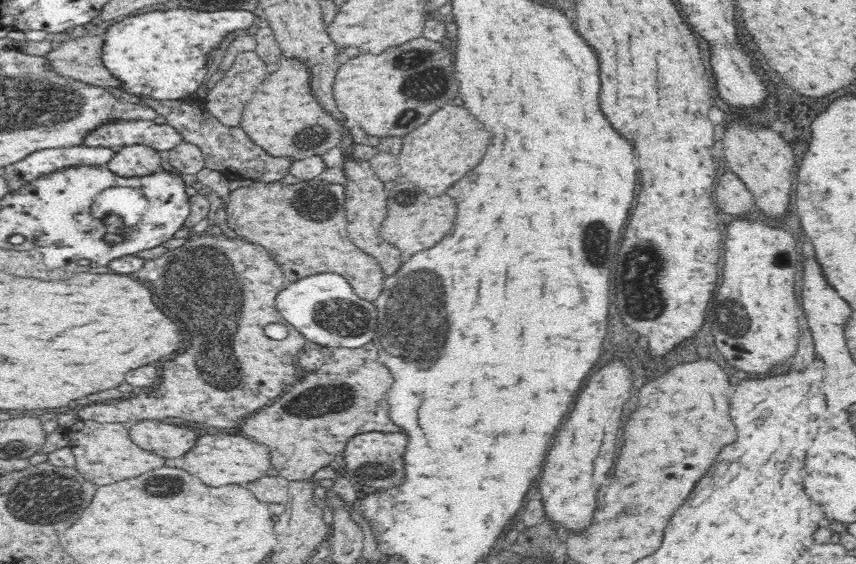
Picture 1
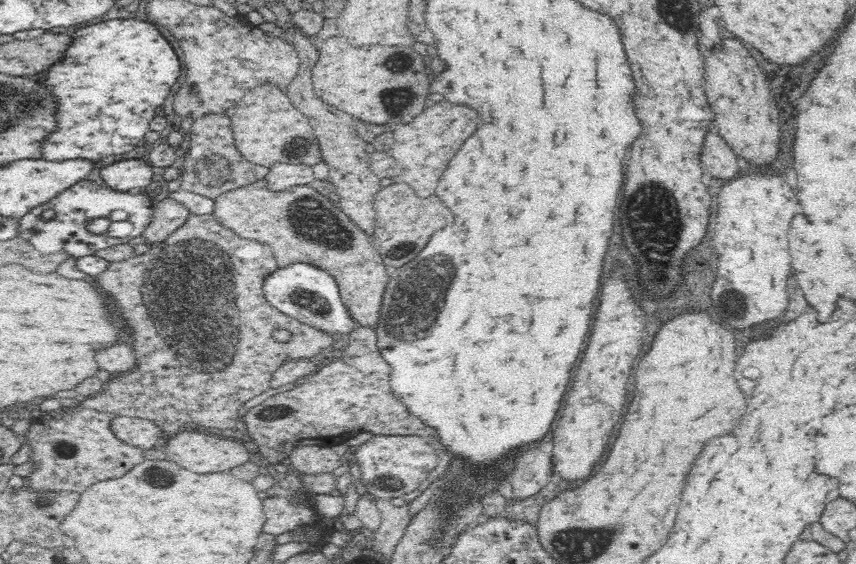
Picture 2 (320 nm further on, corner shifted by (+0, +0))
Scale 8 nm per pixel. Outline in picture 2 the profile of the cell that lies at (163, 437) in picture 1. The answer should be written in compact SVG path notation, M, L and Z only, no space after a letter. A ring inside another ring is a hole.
M112 416L110 430L118 439L139 450L163 448L166 437L160 432L163 430L154 421L129 416Z

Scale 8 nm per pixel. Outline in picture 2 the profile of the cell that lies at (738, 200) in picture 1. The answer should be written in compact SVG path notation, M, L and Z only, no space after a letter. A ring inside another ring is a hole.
M710 130L706 134L700 160L706 168L710 168L712 176L720 178L720 180L734 178L736 172L740 170L738 156L726 146L726 142L722 140L722 136L716 130Z

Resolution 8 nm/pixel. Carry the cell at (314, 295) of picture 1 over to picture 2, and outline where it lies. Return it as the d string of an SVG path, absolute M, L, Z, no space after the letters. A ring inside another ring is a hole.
M294 262L290 266L280 266L264 280L264 294L266 300L278 308L280 312L298 318L304 324L310 324L326 332L350 332L357 326L354 319L348 315L344 303L339 300L339 288L325 270L314 268L304 262Z

